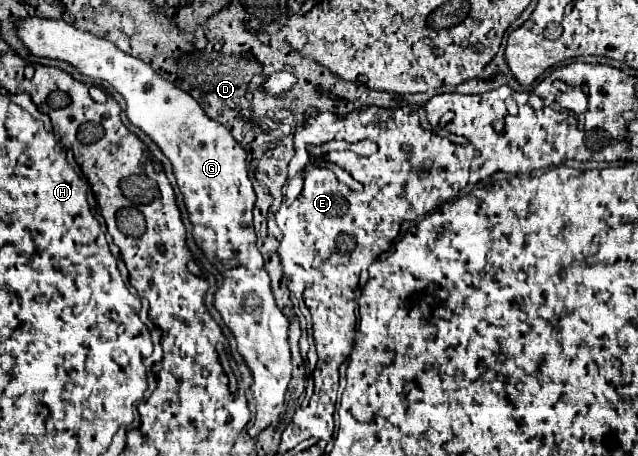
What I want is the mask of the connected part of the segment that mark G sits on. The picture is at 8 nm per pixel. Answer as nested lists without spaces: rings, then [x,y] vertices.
[[[46,18],[20,22],[18,36],[34,56],[70,62],[84,76],[112,84],[126,98],[128,120],[144,130],[170,158],[194,224],[194,240],[224,276],[224,286],[214,294],[214,306],[222,314],[226,326],[234,332],[238,352],[244,356],[254,376],[252,392],[256,398],[256,422],[248,434],[256,436],[284,412],[284,394],[287,393],[293,367],[288,348],[288,318],[274,302],[270,276],[266,274],[262,254],[256,248],[256,234],[252,226],[256,196],[244,164],[244,148],[220,122],[208,118],[202,106],[188,92],[160,78],[150,64],[124,54],[106,38],[96,38],[66,24],[64,20]]]

